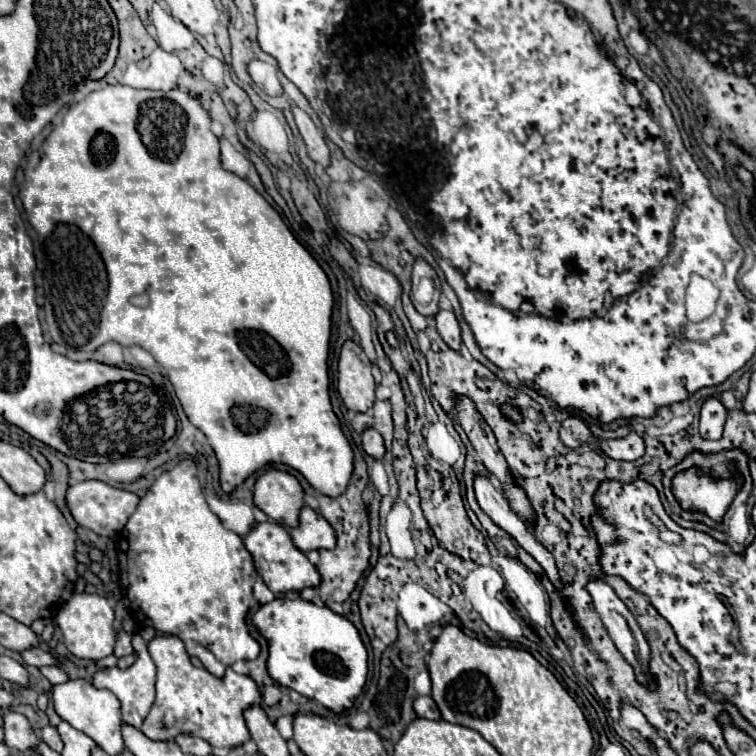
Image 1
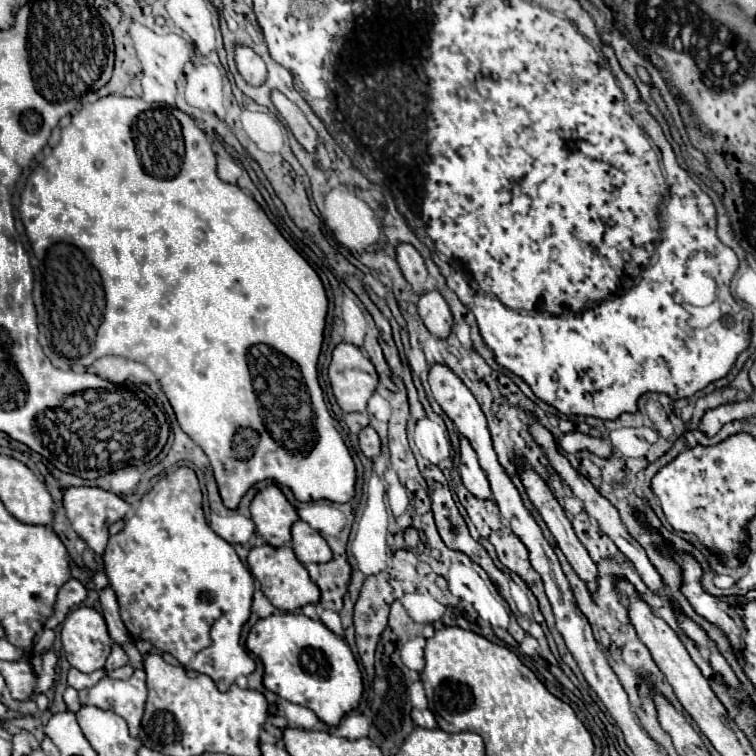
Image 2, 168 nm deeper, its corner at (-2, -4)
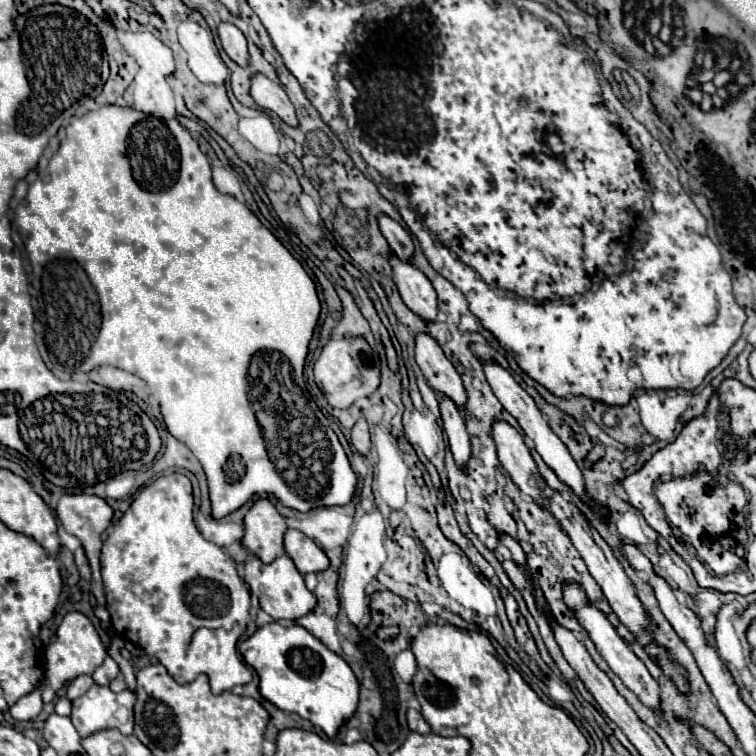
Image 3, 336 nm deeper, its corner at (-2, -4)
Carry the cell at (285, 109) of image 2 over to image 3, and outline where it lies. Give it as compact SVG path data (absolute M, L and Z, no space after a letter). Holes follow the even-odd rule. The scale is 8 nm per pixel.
M253 74L251 76L251 90L249 90L251 98L255 100L255 104L263 110L271 110L275 112L283 122L297 126L297 116L295 116L295 108L289 100L289 96L285 94L285 90L275 84L273 80L269 80L265 74Z

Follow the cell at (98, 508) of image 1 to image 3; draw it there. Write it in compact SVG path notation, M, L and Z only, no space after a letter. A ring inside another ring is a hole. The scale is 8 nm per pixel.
M63 494L57 502L57 518L61 520L63 528L77 536L85 548L85 554L89 558L89 564L91 564L91 592L97 600L99 606L105 604L105 594L103 594L103 584L101 584L101 572L99 572L99 556L101 556L101 534L105 532L105 528L111 524L111 518L113 518L113 510L111 506L103 500L103 498L97 498L97 496L85 496L85 494Z

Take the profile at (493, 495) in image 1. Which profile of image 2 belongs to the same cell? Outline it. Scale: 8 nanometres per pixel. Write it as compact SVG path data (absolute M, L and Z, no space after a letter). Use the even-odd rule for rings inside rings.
M459 436L461 438L461 466L459 466L459 472L461 472L461 480L465 484L465 488L477 496L479 500L491 500L491 488L489 488L489 480L485 476L485 472L481 470L479 462L477 462L477 454L475 450L471 448L469 440Z

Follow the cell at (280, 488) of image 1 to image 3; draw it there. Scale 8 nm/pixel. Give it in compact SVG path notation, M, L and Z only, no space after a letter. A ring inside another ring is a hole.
M257 500L245 514L243 526L245 534L241 544L263 564L273 562L285 552L283 534L287 530L287 524L269 500Z

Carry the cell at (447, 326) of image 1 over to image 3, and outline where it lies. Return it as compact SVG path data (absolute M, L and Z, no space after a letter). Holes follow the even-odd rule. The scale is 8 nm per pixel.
M395 254L389 256L389 266L393 270L393 282L407 308L419 314L423 320L435 320L439 312L437 294L427 276L413 264L397 258Z

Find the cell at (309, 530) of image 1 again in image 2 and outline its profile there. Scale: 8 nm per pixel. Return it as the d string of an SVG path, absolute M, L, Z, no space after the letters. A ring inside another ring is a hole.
M297 520L293 524L291 534L293 534L293 550L301 564L309 564L309 562L319 564L319 562L329 562L333 558L327 540L303 520Z

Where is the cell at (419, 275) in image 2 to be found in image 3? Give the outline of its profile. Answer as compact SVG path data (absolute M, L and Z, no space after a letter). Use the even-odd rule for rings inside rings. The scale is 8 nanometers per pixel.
M377 216L377 222L379 222L379 228L383 232L383 236L387 238L391 250L405 262L411 260L413 256L413 240L409 236L409 232L397 224L393 218L389 216Z

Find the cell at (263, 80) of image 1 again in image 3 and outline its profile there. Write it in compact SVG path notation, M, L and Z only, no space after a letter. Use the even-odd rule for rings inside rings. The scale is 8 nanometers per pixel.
M221 22L217 26L217 34L219 34L221 46L227 52L227 56L235 60L239 66L245 66L249 62L249 54L247 54L247 40L243 32L229 22Z

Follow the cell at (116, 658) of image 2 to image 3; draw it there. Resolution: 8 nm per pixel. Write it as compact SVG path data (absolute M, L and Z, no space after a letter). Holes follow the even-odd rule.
M107 656L105 662L93 672L93 680L95 680L99 686L109 686L109 682L111 682L117 674L119 674L117 662L115 662L111 656Z

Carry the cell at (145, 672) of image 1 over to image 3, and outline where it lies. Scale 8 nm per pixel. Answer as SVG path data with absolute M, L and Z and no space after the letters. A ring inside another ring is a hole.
M93 684L85 694L71 702L71 722L81 738L101 730L117 728L121 734L133 734L133 704L135 694L123 690L119 694L105 686Z

